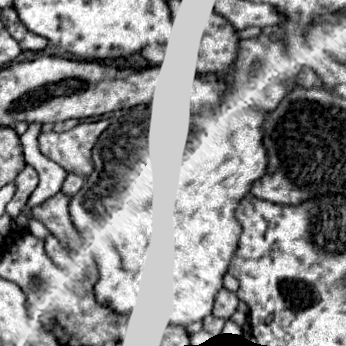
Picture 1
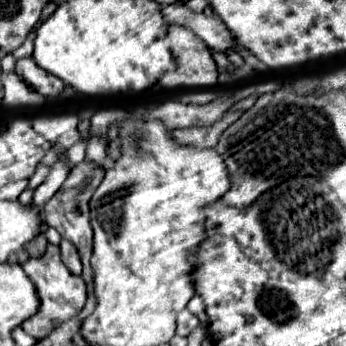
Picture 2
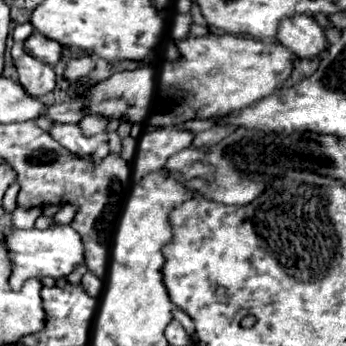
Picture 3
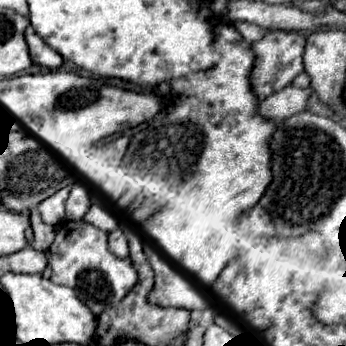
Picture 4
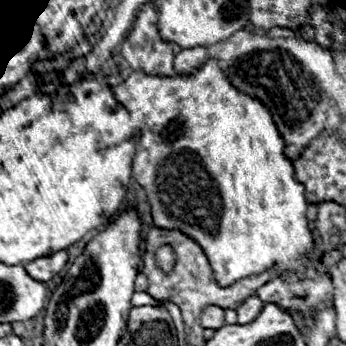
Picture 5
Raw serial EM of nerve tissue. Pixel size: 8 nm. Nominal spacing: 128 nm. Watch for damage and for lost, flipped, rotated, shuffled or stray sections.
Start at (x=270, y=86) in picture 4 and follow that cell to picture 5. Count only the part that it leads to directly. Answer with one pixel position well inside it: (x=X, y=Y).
(x=144, y=48)

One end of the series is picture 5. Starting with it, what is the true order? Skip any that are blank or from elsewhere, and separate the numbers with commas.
5, 4, 1, 2, 3

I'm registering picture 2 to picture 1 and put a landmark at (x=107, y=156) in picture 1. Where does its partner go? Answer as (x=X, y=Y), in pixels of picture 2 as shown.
(x=119, y=151)

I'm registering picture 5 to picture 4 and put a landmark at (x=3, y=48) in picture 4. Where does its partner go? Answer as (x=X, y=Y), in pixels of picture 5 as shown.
(x=20, y=299)

